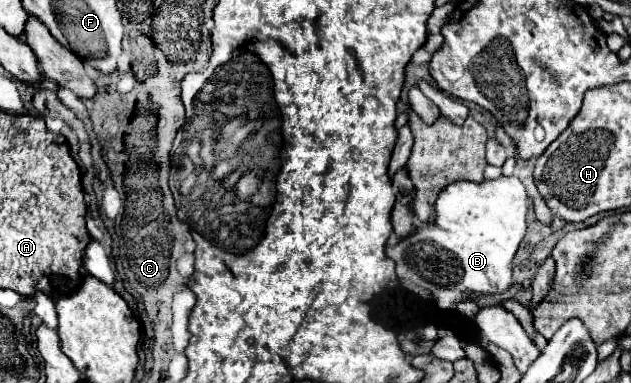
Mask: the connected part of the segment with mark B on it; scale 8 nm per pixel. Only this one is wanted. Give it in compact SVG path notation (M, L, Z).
M499 177L497 181L483 181L481 185L473 185L469 181L459 181L459 183L451 183L447 185L437 203L435 203L435 221L427 223L427 225L421 225L417 227L417 231L401 241L397 239L391 239L389 241L389 247L387 247L387 253L389 257L393 257L393 261L397 263L397 273L399 273L399 279L401 283L409 281L409 289L415 291L415 293L421 293L421 289L425 291L437 291L437 289L461 289L461 291L477 291L477 293L503 293L507 291L511 285L515 285L513 281L513 271L511 271L511 261L519 249L519 243L523 241L525 237L525 231L527 231L527 223L525 223L525 213L527 213L527 191L525 191L525 185L521 181L517 181L515 177Z

